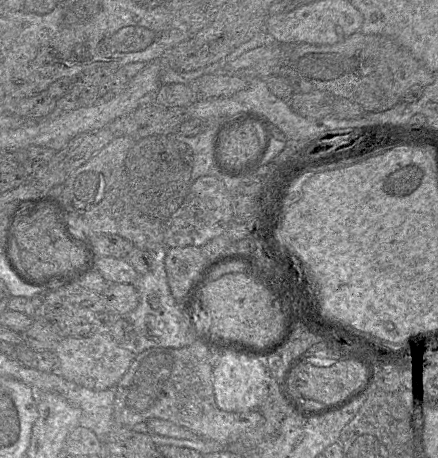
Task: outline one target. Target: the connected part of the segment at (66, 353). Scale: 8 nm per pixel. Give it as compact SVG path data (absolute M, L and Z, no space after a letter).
M108 332L89 337L62 338L54 351L59 359L58 373L67 381L94 391L114 389L131 366L135 355L121 347Z

